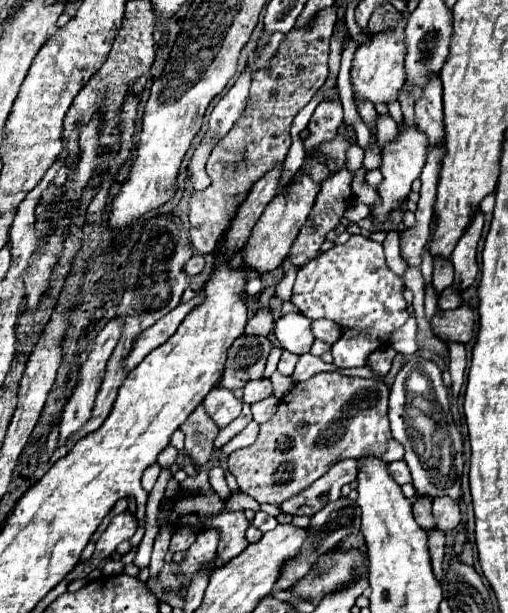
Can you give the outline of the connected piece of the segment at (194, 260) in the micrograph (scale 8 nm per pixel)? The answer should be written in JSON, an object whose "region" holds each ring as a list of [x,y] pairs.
{"region":[[[195,253],[195,255],[187,261],[185,271],[187,271],[189,275],[197,275],[197,273],[201,273],[201,271],[203,271],[203,267],[205,267],[205,259],[203,259],[199,253]]]}

